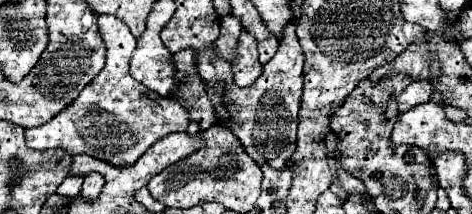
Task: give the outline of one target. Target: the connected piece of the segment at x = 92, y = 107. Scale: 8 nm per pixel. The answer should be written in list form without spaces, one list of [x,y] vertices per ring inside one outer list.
[[[100,16],[98,24],[106,44],[106,66],[98,78],[90,82],[66,110],[62,110],[62,114],[38,128],[28,128],[26,144],[36,150],[62,148],[72,156],[86,152],[116,168],[124,168],[134,164],[160,138],[172,132],[184,132],[190,122],[188,112],[178,102],[150,92],[130,76],[130,54],[134,52],[136,38],[130,34],[128,26],[116,16]]]

